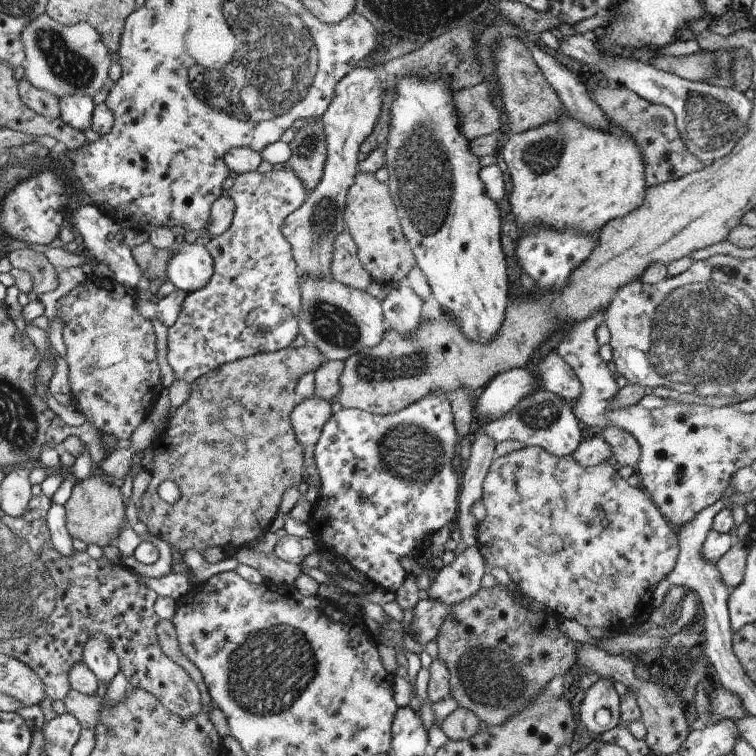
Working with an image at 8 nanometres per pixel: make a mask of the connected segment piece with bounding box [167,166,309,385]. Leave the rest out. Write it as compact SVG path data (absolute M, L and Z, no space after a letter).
M286 166L274 167L262 174L254 171L238 175L227 193L235 204L230 228L205 242L214 259L214 276L203 289L187 293L176 322L168 327L168 364L176 379L185 380L190 385L220 365L288 348L299 333L296 316L300 312L302 294L298 286L298 268L290 243L280 228L284 219L304 204L309 192L294 171Z

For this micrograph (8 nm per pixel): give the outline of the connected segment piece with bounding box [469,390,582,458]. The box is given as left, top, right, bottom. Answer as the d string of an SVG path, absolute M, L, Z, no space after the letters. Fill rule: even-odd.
M542 390L532 392L520 400L504 418L498 418L490 424L476 426L469 437L471 440L476 440L478 434L486 434L497 443L503 440L518 440L524 442L527 447L540 447L548 454L562 458L571 455L582 442L582 430L578 422L567 402L550 391Z

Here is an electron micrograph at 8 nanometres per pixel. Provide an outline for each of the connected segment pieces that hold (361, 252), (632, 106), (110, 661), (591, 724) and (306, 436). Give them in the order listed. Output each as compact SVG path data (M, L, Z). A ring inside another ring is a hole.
M357 172L347 192L344 220L346 229L357 246L358 258L371 279L389 285L404 283L416 261L404 236L387 183L381 183L375 173Z
M611 84L606 88L590 90L589 95L600 106L604 116L613 125L624 128L626 134L630 134L634 142L638 144L644 158L644 174L648 187L676 180L705 167L705 163L700 162L694 154L688 152L678 132L675 114L667 106L646 102L633 90L620 85Z
M94 632L82 652L82 660L100 682L112 682L119 671L119 658L110 638L102 632Z
M598 679L583 696L580 720L591 734L604 734L620 723L619 702L612 680Z
M314 395L312 398L299 400L290 412L292 430L303 446L305 476L310 484L320 489L320 475L314 462L314 449L320 438L324 424L333 415L335 409L324 398Z

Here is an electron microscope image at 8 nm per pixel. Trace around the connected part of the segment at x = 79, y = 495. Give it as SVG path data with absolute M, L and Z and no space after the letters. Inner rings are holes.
M98 473L97 477L89 477L81 483L76 483L70 498L64 505L66 509L66 530L74 539L85 544L97 544L100 548L114 544L120 536L120 528L124 524L124 496L118 484Z

